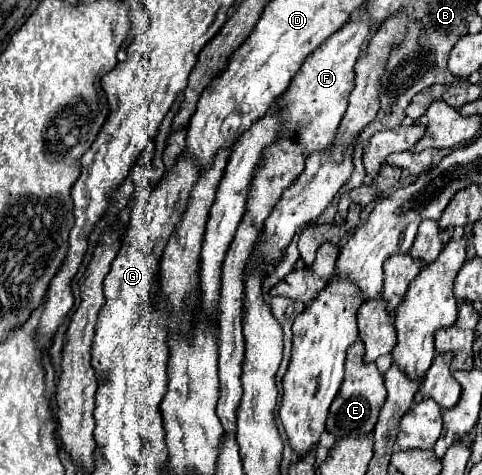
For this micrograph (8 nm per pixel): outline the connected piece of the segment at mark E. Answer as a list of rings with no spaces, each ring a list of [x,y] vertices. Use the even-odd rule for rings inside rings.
[[[356,341],[348,347],[346,353],[346,373],[342,387],[330,405],[330,415],[326,421],[326,429],[336,435],[336,439],[342,439],[346,435],[370,435],[374,431],[374,425],[378,421],[378,413],[386,401],[386,389],[384,389],[384,377],[378,371],[376,363],[364,361],[364,343]]]

